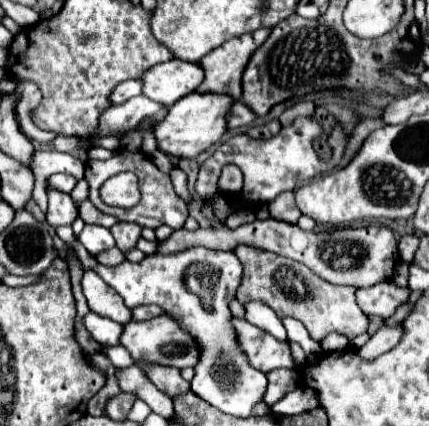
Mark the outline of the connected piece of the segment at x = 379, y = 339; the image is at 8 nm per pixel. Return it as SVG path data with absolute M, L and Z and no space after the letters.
M380 327L370 339L366 345L362 345L360 349L356 349L356 355L360 359L376 359L378 355L390 351L398 341L400 341L400 335L402 335L402 327Z

